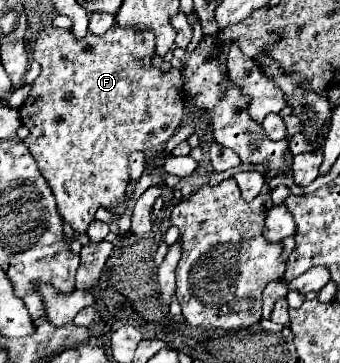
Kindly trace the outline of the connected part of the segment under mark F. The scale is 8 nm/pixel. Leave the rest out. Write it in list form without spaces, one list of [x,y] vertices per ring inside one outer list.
[[[113,25],[107,33],[103,35],[91,35],[87,33],[87,37],[83,41],[75,41],[71,37],[71,33],[67,33],[67,29],[55,29],[55,27],[45,27],[33,47],[33,57],[35,61],[39,61],[41,65],[41,73],[39,77],[33,81],[33,89],[27,97],[27,101],[21,105],[19,115],[21,115],[21,123],[29,127],[29,137],[23,141],[25,147],[29,149],[29,153],[35,157],[41,175],[47,179],[49,187],[53,189],[53,195],[57,199],[57,209],[63,217],[63,221],[67,221],[75,233],[85,235],[89,223],[95,219],[95,211],[100,207],[108,208],[116,205],[116,215],[122,215],[127,207],[125,200],[125,187],[129,181],[129,173],[127,173],[127,161],[129,161],[129,153],[137,151],[137,149],[145,149],[147,145],[163,145],[167,143],[167,139],[175,133],[175,129],[181,123],[183,117],[183,87],[181,87],[181,75],[179,71],[159,71],[153,69],[151,65],[151,57],[155,51],[155,37],[151,37],[151,33],[135,33],[135,29],[123,29],[119,25]]]

